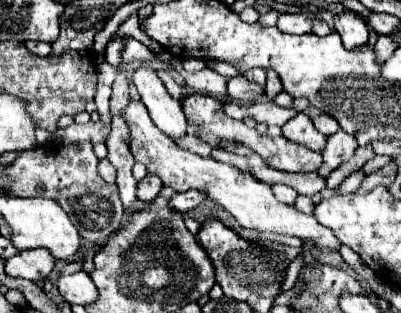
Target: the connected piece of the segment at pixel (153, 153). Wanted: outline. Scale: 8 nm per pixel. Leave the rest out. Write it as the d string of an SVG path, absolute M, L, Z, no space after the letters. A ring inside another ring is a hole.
M131 100L125 110L123 118L129 126L129 146L131 154L137 162L147 166L149 174L155 174L163 180L165 186L173 188L175 192L185 192L185 190L201 190L209 200L219 202L243 228L255 228L255 230L267 230L267 232L277 232L277 234L287 234L301 238L303 242L311 240L315 248L319 250L331 250L339 252L341 242L335 238L333 230L321 226L317 218L299 212L297 208L283 204L275 198L271 186L265 182L255 180L251 174L243 174L237 168L229 164L221 164L213 158L201 158L181 146L177 146L167 134L163 134L149 118L147 108L141 100Z

